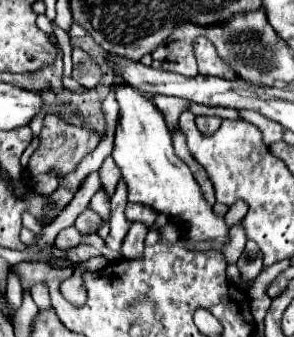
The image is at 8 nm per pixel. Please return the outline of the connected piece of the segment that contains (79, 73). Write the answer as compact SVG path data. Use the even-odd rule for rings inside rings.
M72 49L72 63L74 63L74 71L72 71L72 77L92 89L98 85L100 77L102 77L102 71L100 71L100 65L82 49Z

